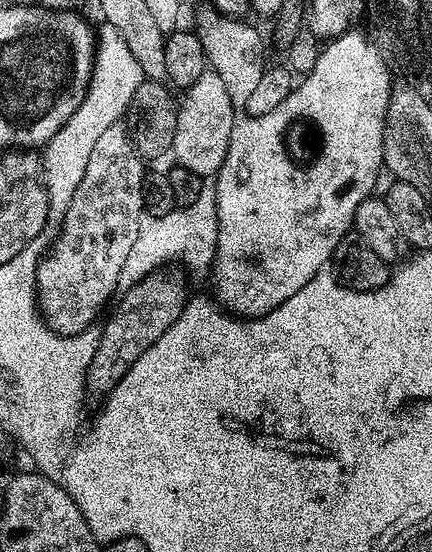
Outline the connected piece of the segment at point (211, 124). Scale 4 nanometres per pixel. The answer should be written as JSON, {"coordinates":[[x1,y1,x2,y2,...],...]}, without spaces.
{"coordinates":[[208,72,197,80,197,84,186,87,187,94,178,103,177,132,173,136,170,153,180,167,189,172,197,172,204,180,218,174,225,156,229,152,229,136,237,115,229,100,224,81,214,72]]}

